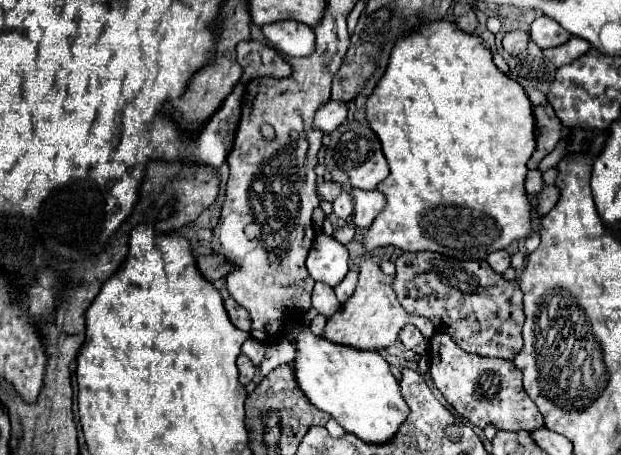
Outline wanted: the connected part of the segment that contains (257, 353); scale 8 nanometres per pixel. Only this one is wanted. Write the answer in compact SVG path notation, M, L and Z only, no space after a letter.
M247 339L245 345L243 345L243 353L253 361L255 367L261 365L261 361L263 361L263 357L265 357L265 349L267 349L265 343L255 341L255 339Z

